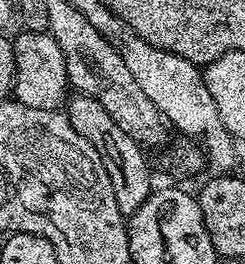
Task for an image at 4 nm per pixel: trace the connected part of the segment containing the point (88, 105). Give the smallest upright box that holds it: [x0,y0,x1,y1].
[67,93,155,216]

